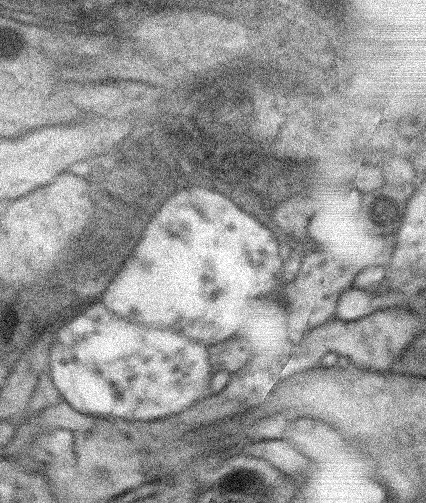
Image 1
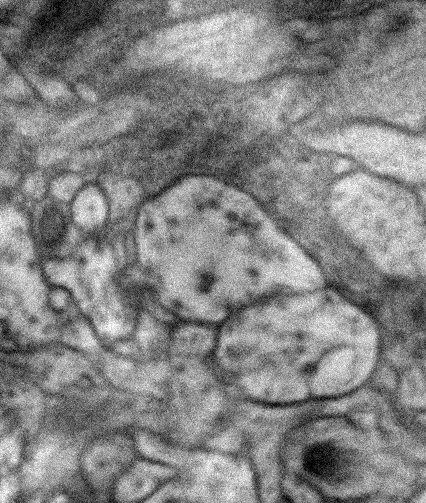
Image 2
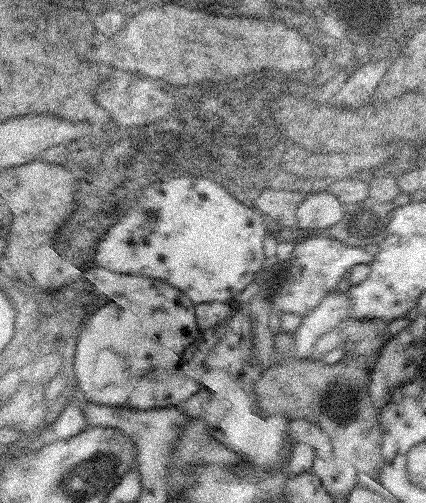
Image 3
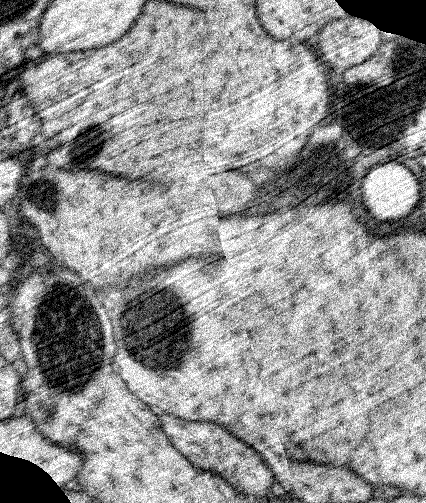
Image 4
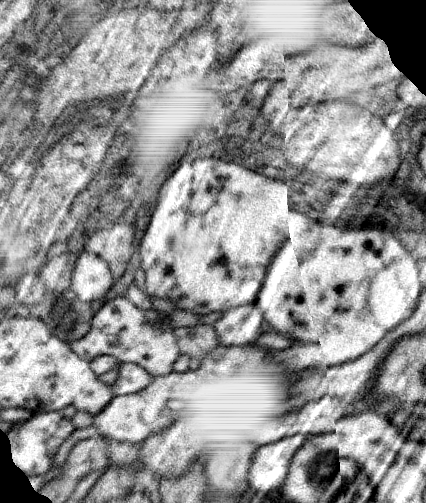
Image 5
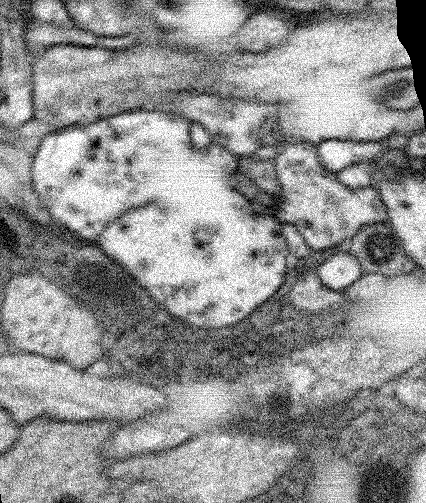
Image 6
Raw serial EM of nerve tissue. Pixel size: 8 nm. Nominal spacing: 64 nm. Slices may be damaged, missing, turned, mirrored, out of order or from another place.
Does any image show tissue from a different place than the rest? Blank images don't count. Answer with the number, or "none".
4

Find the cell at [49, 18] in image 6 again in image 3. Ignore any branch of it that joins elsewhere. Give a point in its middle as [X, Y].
[127, 494]

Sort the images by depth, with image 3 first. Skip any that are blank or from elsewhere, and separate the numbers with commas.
3, 2, 5, 1, 6

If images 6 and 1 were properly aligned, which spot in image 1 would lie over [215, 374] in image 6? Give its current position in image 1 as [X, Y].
[186, 138]

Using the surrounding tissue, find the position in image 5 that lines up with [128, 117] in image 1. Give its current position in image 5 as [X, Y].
[194, 74]

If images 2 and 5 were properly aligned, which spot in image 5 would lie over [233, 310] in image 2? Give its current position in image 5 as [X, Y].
[259, 274]

